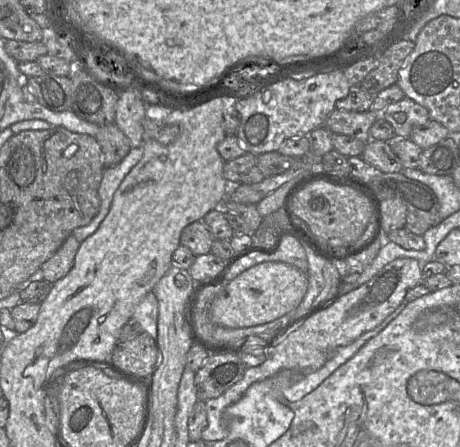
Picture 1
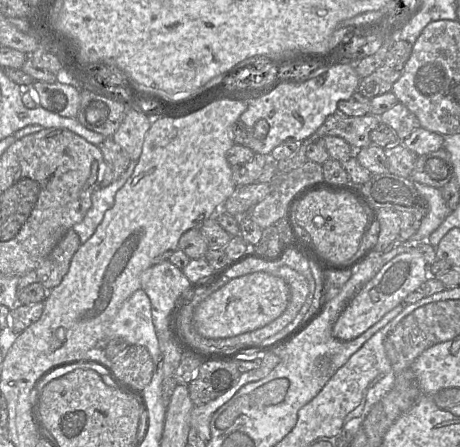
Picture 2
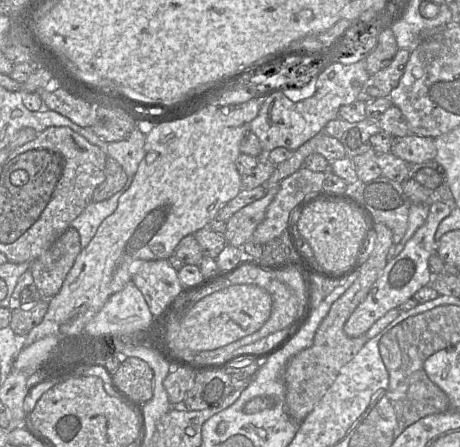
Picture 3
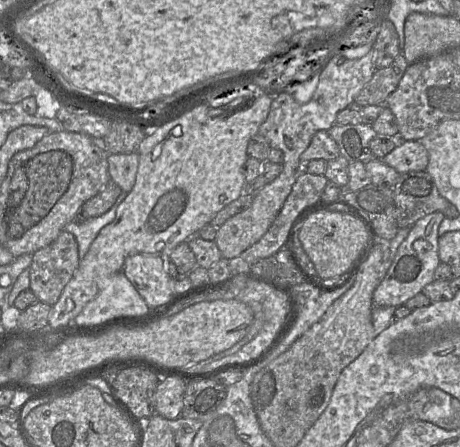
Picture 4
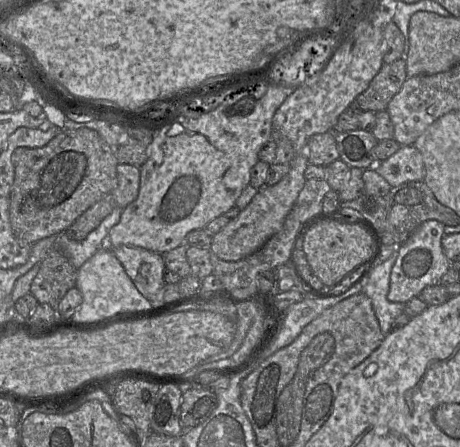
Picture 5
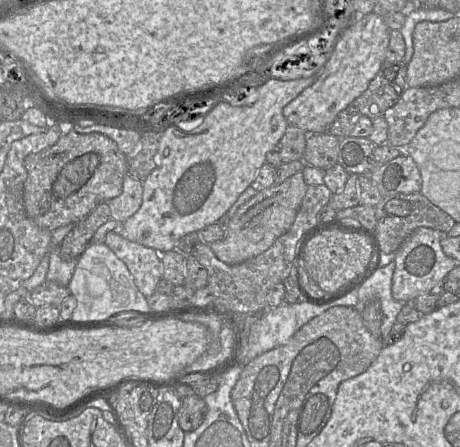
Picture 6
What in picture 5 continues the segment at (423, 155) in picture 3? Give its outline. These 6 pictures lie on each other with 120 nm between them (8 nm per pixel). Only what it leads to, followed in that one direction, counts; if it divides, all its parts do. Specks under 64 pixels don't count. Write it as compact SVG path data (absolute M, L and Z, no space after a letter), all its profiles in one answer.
M401 146L386 160L376 163L374 168L391 187L408 181L423 180L425 167L420 151L414 146Z

